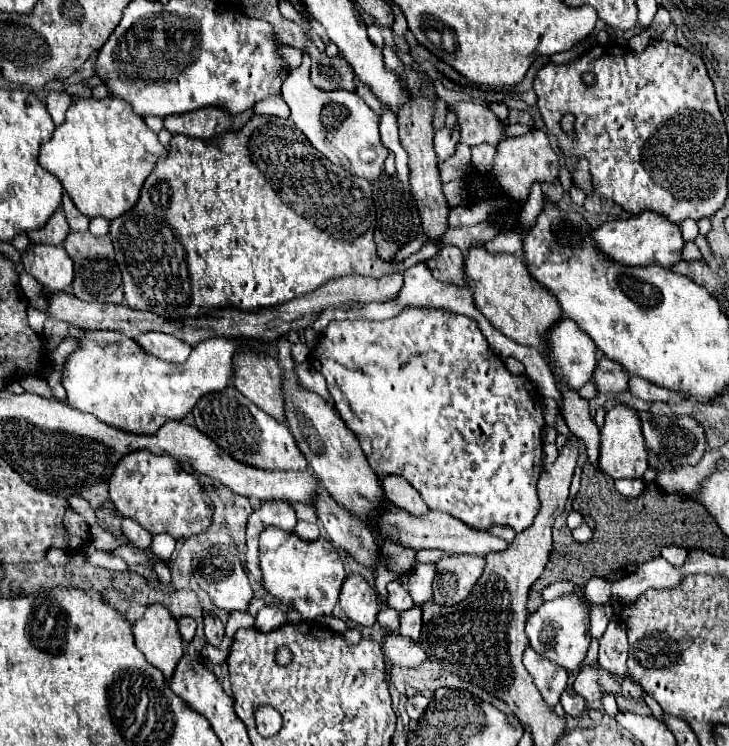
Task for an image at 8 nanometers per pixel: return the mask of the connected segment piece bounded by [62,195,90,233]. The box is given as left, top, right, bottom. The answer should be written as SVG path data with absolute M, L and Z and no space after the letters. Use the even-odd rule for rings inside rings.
M64 195L62 199L62 211L66 213L66 219L68 219L68 225L72 231L78 231L78 233L84 233L88 231L88 217L82 217L82 213L78 213L78 209L74 207L74 203L70 201L68 195Z

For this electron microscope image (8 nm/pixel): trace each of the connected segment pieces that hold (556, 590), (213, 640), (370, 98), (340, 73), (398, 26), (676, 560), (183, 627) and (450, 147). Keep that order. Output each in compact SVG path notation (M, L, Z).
M562 581L562 583L548 585L548 587L544 589L542 597L544 597L544 601L548 601L548 599L564 597L564 595L574 595L574 593L578 593L578 591L582 591L582 587L580 587L580 585L574 585L572 581Z
M204 613L204 633L206 633L206 643L218 647L224 639L224 623L220 619Z
M356 79L356 93L358 93L358 95L360 95L360 97L362 97L374 111L378 111L378 115L382 113L382 105L380 105L380 101L374 97L374 93L370 91L370 87L364 85L364 83L358 81L358 79Z
M320 53L320 59L312 61L310 77L314 85L326 91L336 91L336 89L354 91L354 71L350 69L350 63L342 55L328 59L324 53Z
M391 3L390 6L395 16L394 23L392 25L392 31L399 36L404 36L405 32L408 30L405 16L396 4Z
M666 547L666 549L662 549L662 557L674 567L680 567L684 563L686 555L688 555L688 549L682 549L682 547Z
M182 617L182 619L178 619L178 629L180 629L180 635L182 635L184 641L192 641L194 631L196 631L196 621L188 619L188 617Z
M448 127L436 131L436 137L434 137L434 149L436 149L436 159L438 163L450 159L456 151L456 145L460 141L460 131L450 131Z

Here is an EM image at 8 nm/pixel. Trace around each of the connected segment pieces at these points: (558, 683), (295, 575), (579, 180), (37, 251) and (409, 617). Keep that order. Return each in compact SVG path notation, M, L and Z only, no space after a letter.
M528 647L524 651L524 667L534 677L534 685L538 687L538 691L540 691L542 699L548 703L548 707L556 707L562 691L566 689L566 681L568 681L566 669L544 659L532 647Z
M274 527L260 533L260 569L262 587L280 603L300 611L306 621L332 613L346 579L344 563L328 539L320 537L314 543L306 543L294 533Z
M580 159L580 163L576 165L576 171L572 175L574 179L574 185L580 187L586 195L592 193L592 183L590 183L590 171L588 171L588 161L586 159Z
M32 243L22 253L22 265L26 273L52 293L64 291L74 279L74 265L64 247Z
M414 607L414 609L400 615L400 631L398 631L398 635L408 637L410 641L416 643L418 637L420 637L420 627L422 627L422 613L420 613L418 607Z

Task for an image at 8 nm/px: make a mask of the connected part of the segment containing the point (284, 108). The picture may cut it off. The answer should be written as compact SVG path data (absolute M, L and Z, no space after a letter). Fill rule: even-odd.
M274 95L274 97L268 97L264 101L258 101L258 105L254 105L252 109L254 109L254 113L276 115L280 119L286 119L290 115L290 109L288 109L288 105L284 103L284 99L280 95Z

